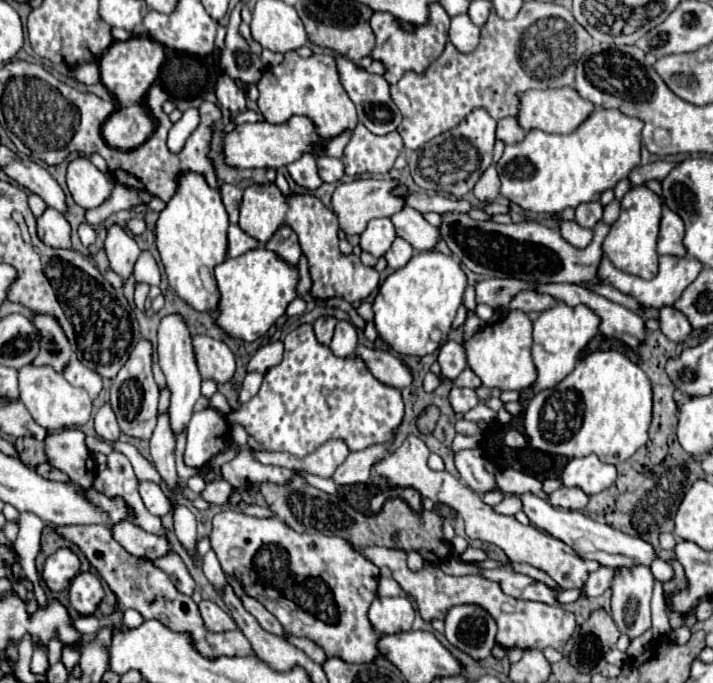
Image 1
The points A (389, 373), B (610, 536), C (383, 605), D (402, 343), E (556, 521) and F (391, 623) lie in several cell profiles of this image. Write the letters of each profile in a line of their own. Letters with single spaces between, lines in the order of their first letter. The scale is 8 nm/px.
A
B E
C F
D

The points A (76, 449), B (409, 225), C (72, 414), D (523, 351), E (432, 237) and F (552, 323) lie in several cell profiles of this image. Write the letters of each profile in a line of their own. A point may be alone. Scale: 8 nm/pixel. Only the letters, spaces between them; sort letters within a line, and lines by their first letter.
A
B E
C
D
F

